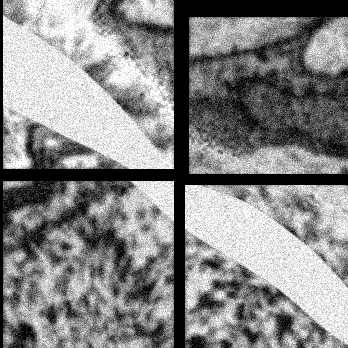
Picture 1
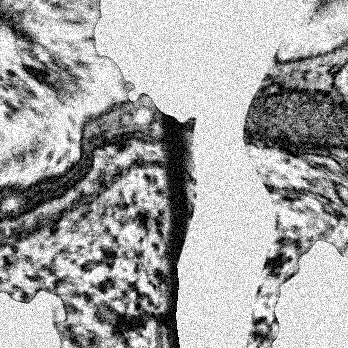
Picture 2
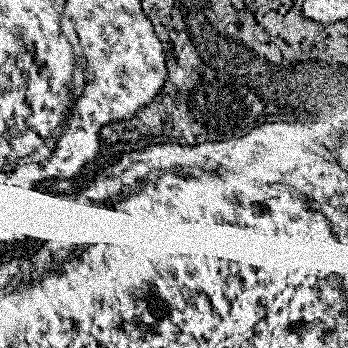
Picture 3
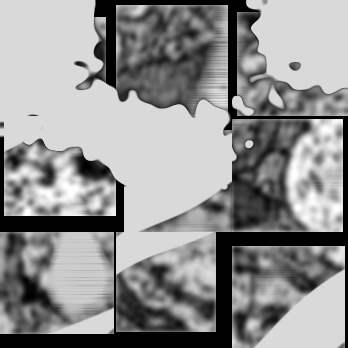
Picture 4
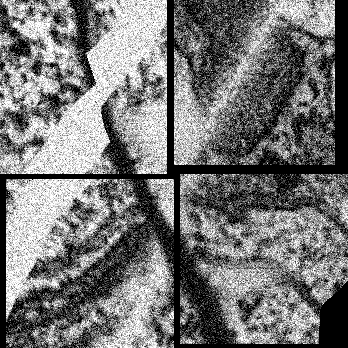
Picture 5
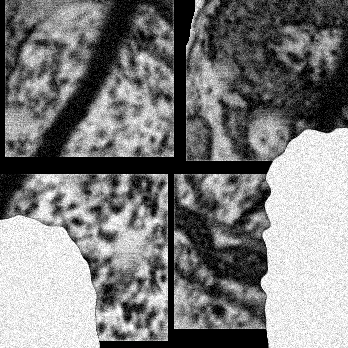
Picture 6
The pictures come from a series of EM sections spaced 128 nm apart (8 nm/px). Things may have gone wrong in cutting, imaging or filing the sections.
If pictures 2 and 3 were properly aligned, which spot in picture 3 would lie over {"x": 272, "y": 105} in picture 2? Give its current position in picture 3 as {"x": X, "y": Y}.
{"x": 302, "y": 76}

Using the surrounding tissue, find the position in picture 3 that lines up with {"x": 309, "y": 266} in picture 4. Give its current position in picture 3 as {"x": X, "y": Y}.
{"x": 159, "y": 136}

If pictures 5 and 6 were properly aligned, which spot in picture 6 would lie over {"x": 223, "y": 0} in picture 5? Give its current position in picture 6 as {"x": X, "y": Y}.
{"x": 324, "y": 7}

